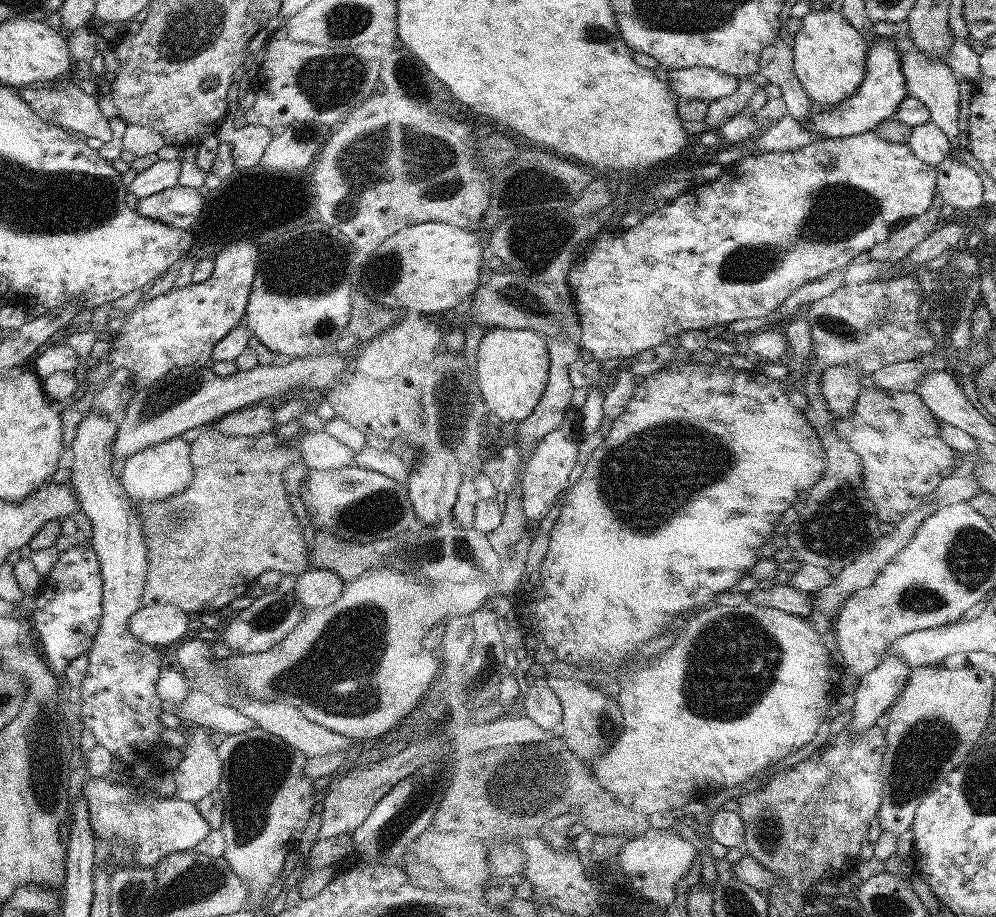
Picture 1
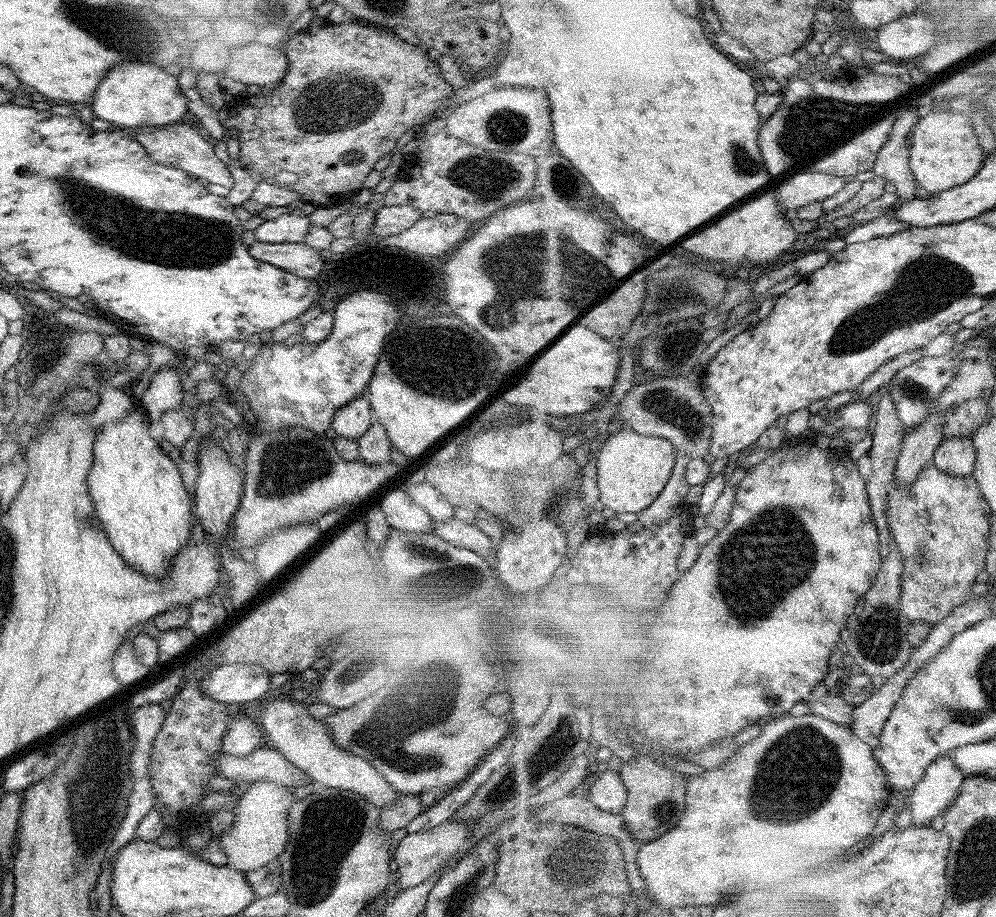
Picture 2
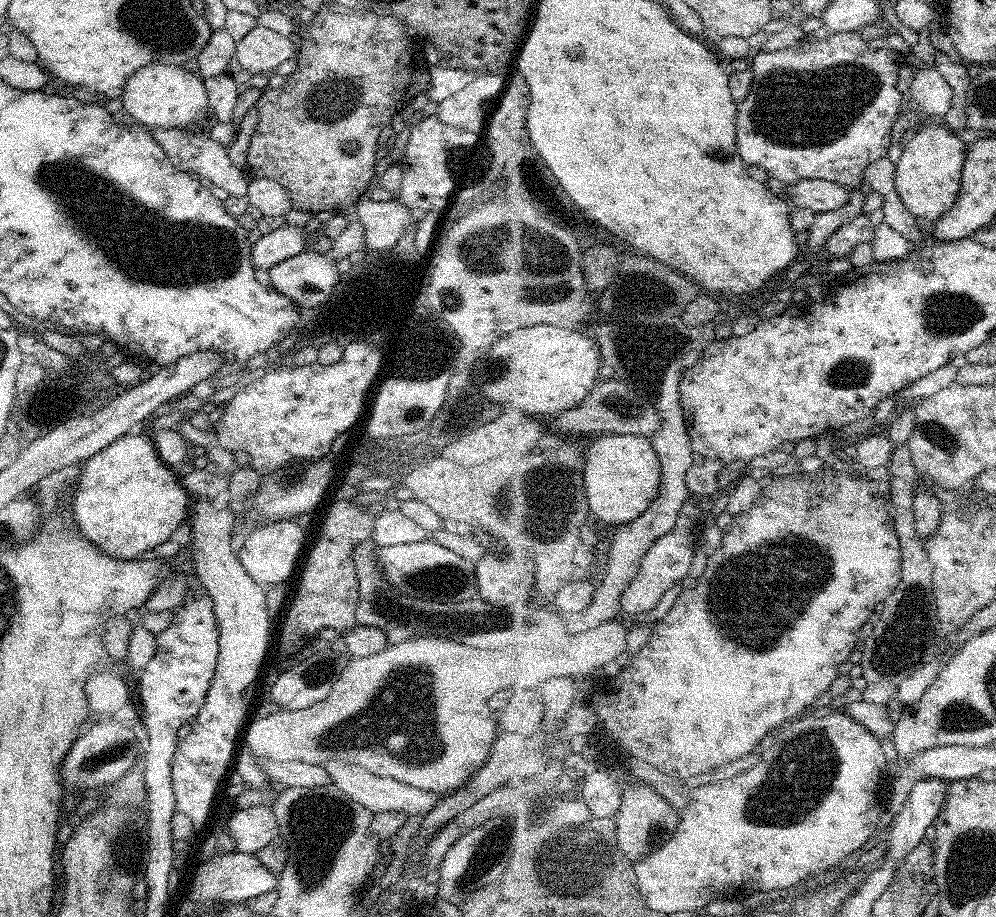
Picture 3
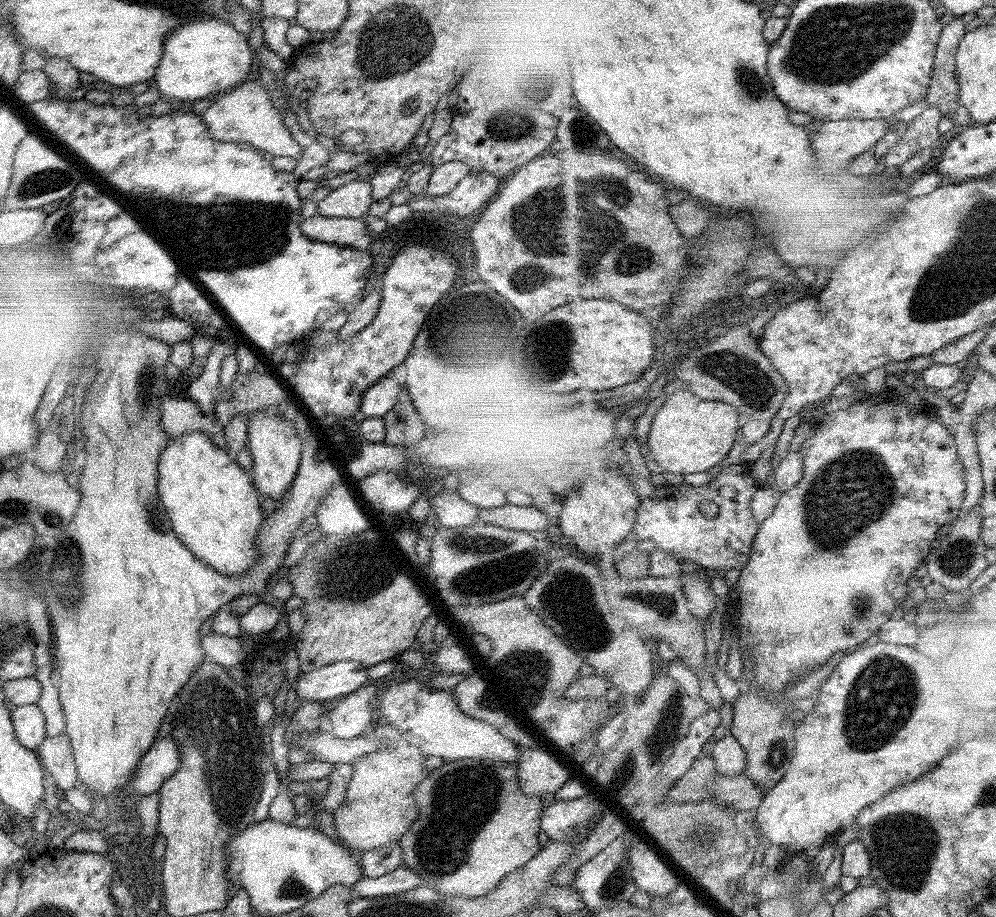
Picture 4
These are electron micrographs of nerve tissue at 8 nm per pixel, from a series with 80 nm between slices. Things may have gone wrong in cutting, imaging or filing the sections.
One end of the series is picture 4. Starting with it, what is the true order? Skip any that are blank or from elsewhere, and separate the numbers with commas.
4, 2, 1, 3

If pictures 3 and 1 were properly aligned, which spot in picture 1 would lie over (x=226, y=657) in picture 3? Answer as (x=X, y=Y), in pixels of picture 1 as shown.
(x=111, y=587)

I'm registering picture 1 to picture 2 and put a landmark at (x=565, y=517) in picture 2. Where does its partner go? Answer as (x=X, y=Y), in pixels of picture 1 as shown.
(x=458, y=426)

